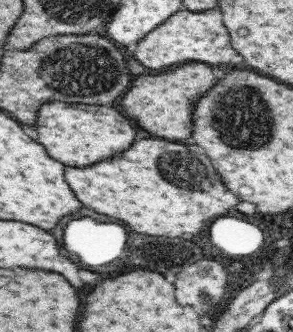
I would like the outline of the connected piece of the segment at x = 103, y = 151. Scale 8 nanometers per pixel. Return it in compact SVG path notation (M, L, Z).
M66 101L45 102L37 112L34 128L38 131L38 141L46 149L50 157L62 162L65 166L90 166L94 162L106 160L110 156L119 155L118 152L126 150L136 138L136 130L130 124L129 118L124 117L114 107L109 105L77 105Z

